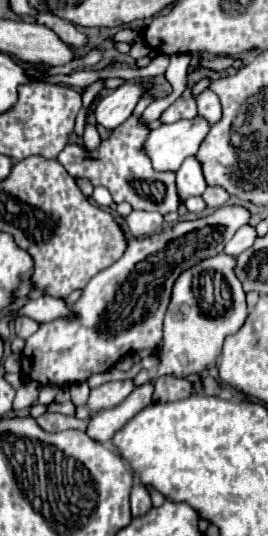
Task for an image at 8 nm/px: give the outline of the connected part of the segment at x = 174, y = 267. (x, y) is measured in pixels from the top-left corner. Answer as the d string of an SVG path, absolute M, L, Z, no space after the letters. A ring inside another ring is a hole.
M226 205L218 211L214 211L208 217L200 217L194 221L178 221L174 225L164 227L160 233L154 233L150 237L142 237L136 241L130 241L128 249L124 251L122 259L116 261L112 267L100 271L100 275L94 275L90 283L84 287L84 293L80 299L72 305L68 317L54 319L50 323L42 323L40 329L26 339L20 367L22 375L26 379L32 379L36 383L44 385L56 385L56 387L68 387L72 383L86 381L94 373L104 373L112 369L122 357L132 355L140 349L152 349L162 341L162 321L166 315L166 309L170 305L172 287L180 273L186 269L198 265L202 259L214 257L222 251L222 247L232 239L232 235L246 225L250 219L250 213L240 205Z

